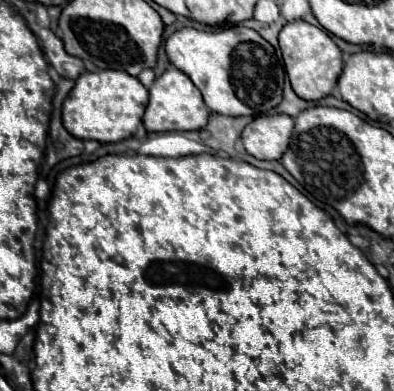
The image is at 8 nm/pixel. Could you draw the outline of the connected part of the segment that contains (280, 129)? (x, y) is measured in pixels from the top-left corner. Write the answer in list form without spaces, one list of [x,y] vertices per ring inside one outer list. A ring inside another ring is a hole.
[[[288,114],[258,116],[242,132],[242,144],[258,160],[280,160],[292,136],[294,120]]]

